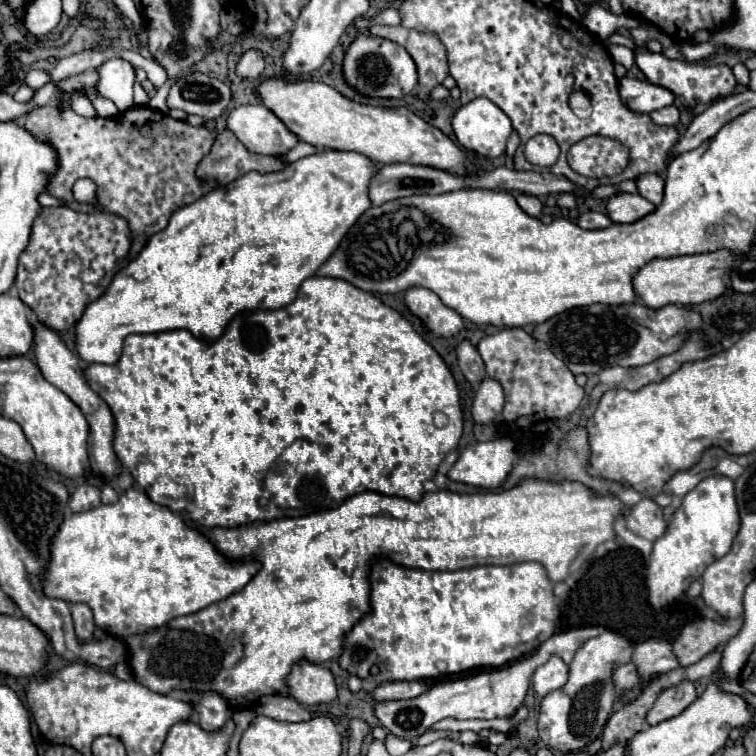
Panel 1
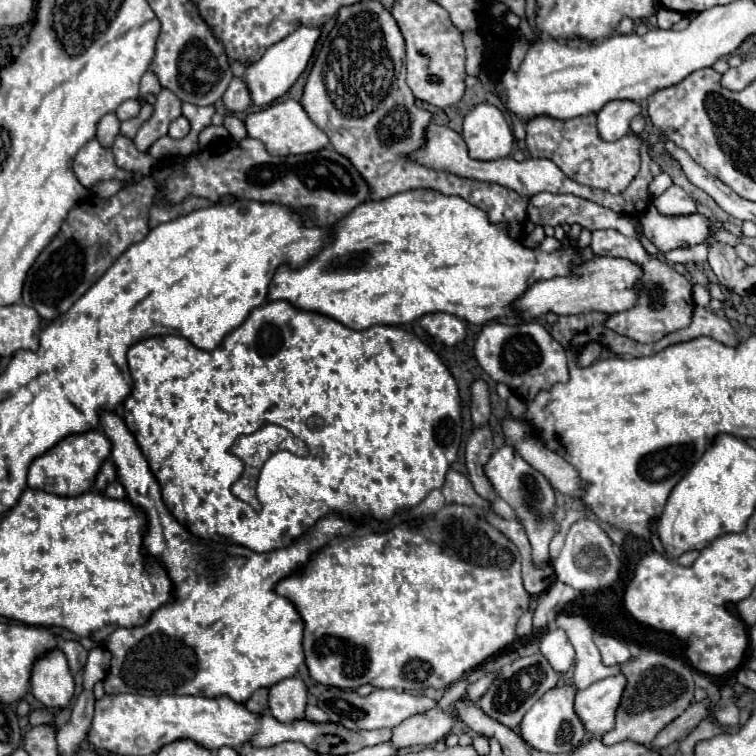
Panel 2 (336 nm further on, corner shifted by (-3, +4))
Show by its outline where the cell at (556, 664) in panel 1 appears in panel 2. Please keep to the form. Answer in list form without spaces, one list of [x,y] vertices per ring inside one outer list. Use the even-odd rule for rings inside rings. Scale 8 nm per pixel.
[[[561,628],[543,636],[541,654],[549,660],[549,664],[557,672],[567,672],[573,666],[573,660],[575,660],[573,646],[569,644],[569,638],[565,636],[565,632]]]

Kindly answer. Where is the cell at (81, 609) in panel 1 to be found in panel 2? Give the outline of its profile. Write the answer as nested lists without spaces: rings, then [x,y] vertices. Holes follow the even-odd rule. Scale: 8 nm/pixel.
[[[65,640],[65,642],[61,644],[61,652],[67,656],[71,674],[77,674],[79,670],[83,670],[83,666],[85,666],[85,662],[87,662],[87,650],[85,650],[81,644],[71,642],[71,640]]]

